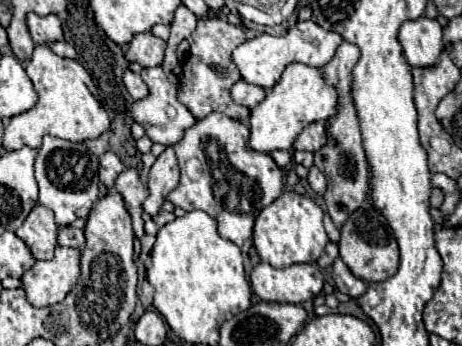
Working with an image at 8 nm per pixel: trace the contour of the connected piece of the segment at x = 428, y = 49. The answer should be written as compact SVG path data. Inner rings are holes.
M421 16L407 20L399 28L399 42L411 66L433 66L443 50L443 30L435 18Z

